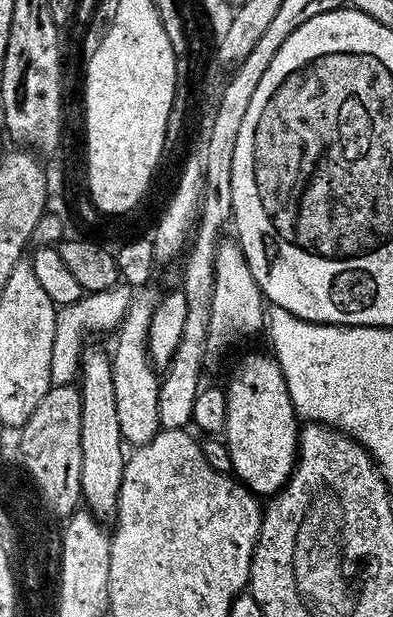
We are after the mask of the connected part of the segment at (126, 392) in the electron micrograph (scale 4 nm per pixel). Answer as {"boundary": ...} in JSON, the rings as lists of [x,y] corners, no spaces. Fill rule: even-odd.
{"boundary":[[[142,290],[133,297],[127,313],[119,322],[110,352],[112,383],[116,389],[116,414],[120,417],[120,434],[130,446],[147,443],[160,429],[160,400],[158,398],[159,373],[150,360],[148,350],[148,326],[152,324],[152,314],[156,303],[149,291]]]}

